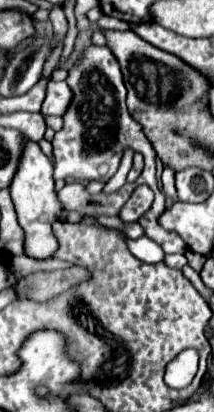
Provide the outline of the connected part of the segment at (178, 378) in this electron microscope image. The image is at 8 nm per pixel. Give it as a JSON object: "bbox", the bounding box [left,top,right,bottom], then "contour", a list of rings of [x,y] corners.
{"bbox":[164,348,198,389],"contour":[[[186,348],[168,363],[164,382],[174,389],[186,388],[192,382],[196,370],[198,370],[198,352],[194,348]]]}

